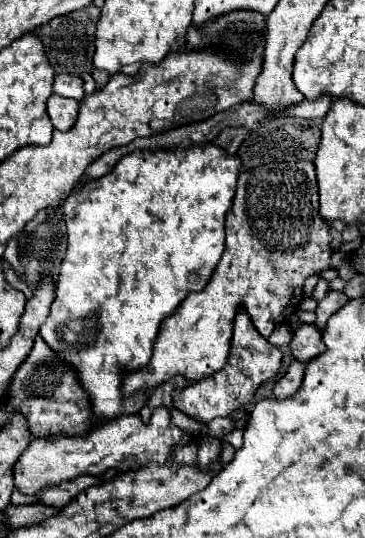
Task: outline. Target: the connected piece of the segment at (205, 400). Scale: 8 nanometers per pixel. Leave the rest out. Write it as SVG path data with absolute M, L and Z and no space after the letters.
M245 308L237 310L237 316L233 320L233 340L231 340L231 350L225 366L215 374L201 378L193 384L189 384L183 390L173 390L173 404L177 410L181 410L187 416L193 416L201 422L209 422L215 416L231 416L233 410L239 406L249 406L253 400L253 392L257 390L259 384L267 382L279 372L281 366L281 352L277 346L273 346L267 338L263 338Z

